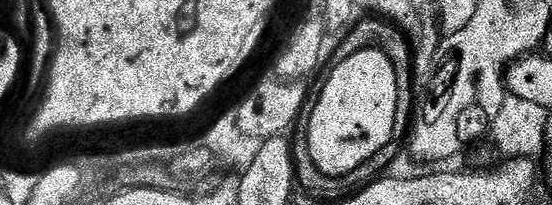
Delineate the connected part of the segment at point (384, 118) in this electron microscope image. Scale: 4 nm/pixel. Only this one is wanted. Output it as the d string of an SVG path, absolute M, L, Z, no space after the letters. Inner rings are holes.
M377 48L361 50L358 54L344 60L339 67L335 67L330 73L330 78L325 81L322 93L310 112L313 114L309 117L307 142L315 167L325 176L341 178L349 172L354 172L363 163L381 155L381 152L393 141L396 102L395 67L382 50Z

